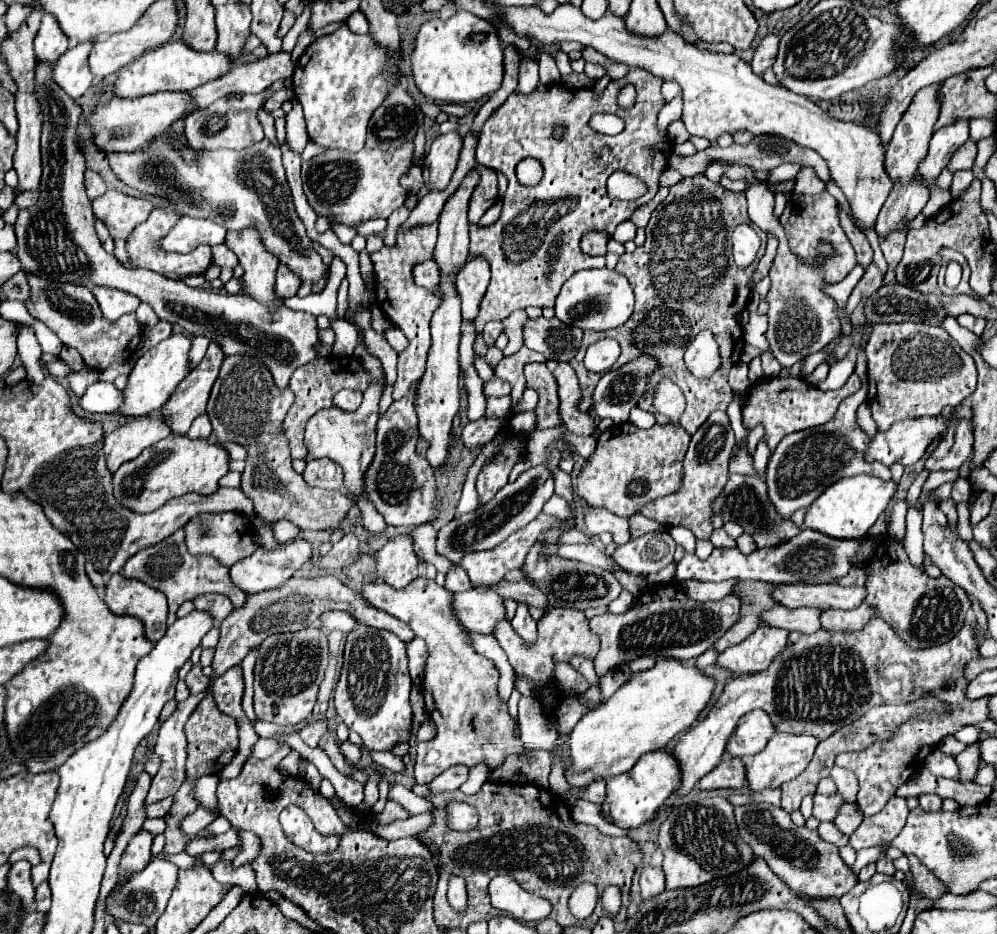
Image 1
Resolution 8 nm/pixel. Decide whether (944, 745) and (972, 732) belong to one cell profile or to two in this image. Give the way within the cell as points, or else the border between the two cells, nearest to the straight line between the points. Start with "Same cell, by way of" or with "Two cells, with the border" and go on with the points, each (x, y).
Two cells, with the border (953, 735), (959, 742), (962, 742), (963, 744), (969, 746)

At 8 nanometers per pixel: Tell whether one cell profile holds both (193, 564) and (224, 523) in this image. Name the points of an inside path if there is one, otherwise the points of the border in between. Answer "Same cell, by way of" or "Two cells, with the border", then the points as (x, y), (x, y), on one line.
Two cells, with the border (184, 528), (186, 547), (192, 555), (204, 554), (207, 556), (215, 557), (222, 565), (225, 565), (229, 568)

